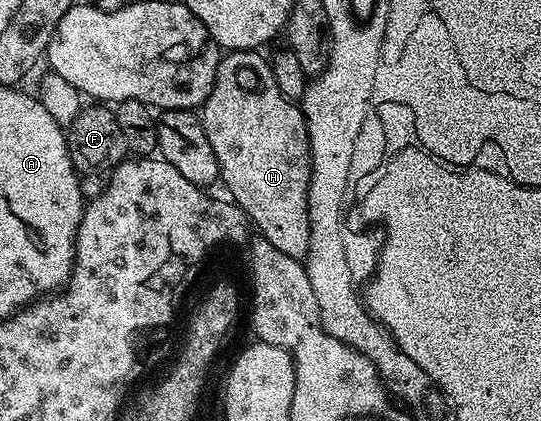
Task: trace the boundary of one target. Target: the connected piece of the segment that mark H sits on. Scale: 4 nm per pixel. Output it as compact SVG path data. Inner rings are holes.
M259 50L254 51L230 51L221 58L217 65L217 75L214 77L213 88L202 104L202 122L204 132L210 141L210 149L214 149L214 157L218 157L220 166L219 182L224 183L224 187L229 191L231 202L237 207L243 209L244 214L248 216L251 226L258 230L259 238L270 241L274 249L279 249L286 253L286 257L294 257L303 260L308 254L310 245L310 217L308 216L308 190L310 189L310 173L312 172L312 143L308 140L308 126L304 120L304 113L295 102L289 101L278 93L278 85L274 81L271 62L267 58L260 56Z

